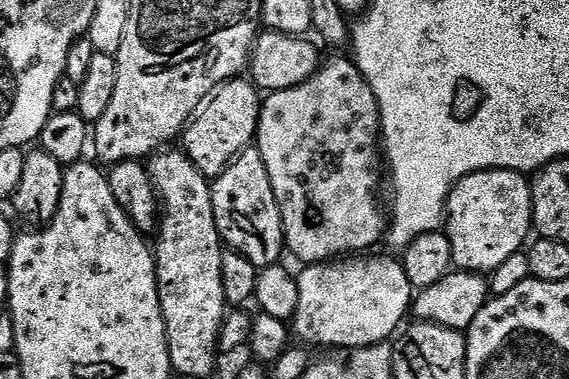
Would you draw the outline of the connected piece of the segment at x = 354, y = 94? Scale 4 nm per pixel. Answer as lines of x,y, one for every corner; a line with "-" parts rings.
334,55
330,62
323,64
313,77
307,79
291,89
270,93
263,100
262,114
258,120
258,135
256,148
264,159
264,167
268,167
268,179
272,179
272,191
276,195
276,203
280,207
282,216
282,230
286,236
285,248
294,257
302,260
303,266
321,265
333,262
335,259
345,258
347,255
362,255
370,249
378,240
383,240
388,229
388,217
382,214
382,181
384,185
384,149
380,144
382,132
382,116
378,110
378,100
372,91
372,87
364,79
364,75
358,69
357,64
349,56

